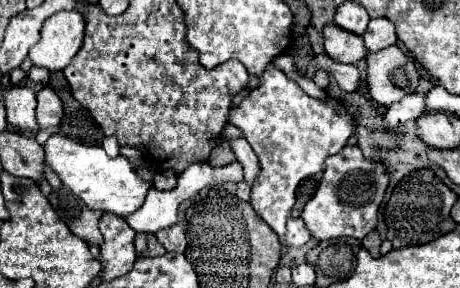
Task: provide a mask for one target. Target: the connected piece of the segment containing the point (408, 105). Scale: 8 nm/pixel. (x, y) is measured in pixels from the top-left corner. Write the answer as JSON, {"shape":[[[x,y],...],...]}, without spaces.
{"shape":[[[407,94],[401,102],[393,104],[387,114],[385,114],[385,122],[389,126],[395,126],[399,122],[405,122],[405,120],[415,120],[423,110],[425,110],[425,96],[427,94]]]}

